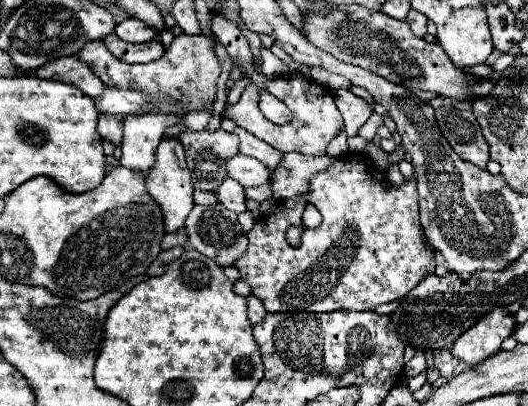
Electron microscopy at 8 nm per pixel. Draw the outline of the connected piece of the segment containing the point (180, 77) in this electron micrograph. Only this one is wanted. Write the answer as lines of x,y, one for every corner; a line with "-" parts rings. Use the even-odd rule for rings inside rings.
179,35
173,39
171,47
165,51
165,55
153,63
143,65
131,65
115,55
111,55
101,39
85,43
77,57
85,61
91,71
107,85
107,87
123,87
123,89
135,89
151,99
155,99
155,105
151,105
149,111
139,113
171,113
175,111
191,111
191,109
211,109
211,103
215,101
217,93
217,79
221,73
221,65
215,57
213,41
205,35

